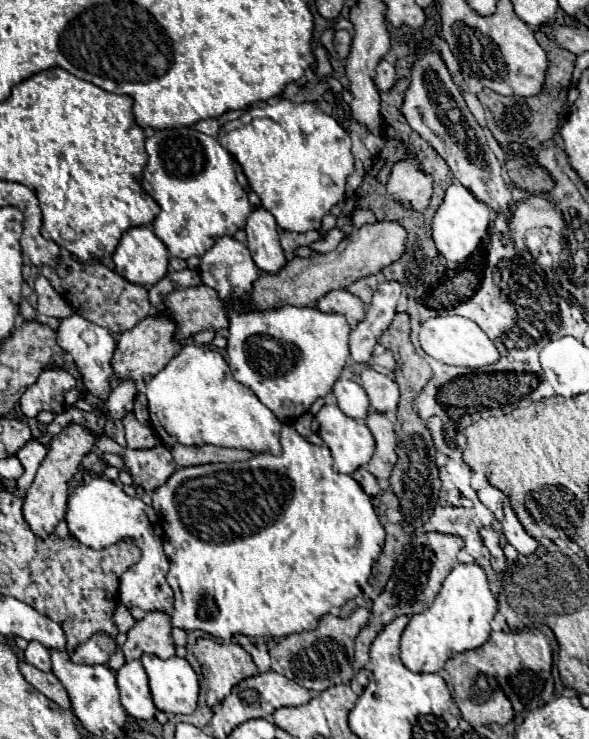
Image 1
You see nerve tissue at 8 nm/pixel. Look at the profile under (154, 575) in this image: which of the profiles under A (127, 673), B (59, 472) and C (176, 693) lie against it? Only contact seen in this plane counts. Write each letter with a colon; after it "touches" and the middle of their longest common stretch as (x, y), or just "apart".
A: apart
B: touches (66, 507)
C: apart

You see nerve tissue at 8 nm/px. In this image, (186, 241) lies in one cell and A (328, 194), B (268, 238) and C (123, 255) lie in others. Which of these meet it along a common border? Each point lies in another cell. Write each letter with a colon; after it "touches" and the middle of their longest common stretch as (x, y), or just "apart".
A: touches (224, 147)
B: touches (246, 218)
C: touches (161, 240)

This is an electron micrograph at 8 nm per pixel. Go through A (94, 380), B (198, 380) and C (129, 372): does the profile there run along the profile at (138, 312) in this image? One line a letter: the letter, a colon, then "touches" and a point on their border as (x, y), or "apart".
A: touches (95, 323)
B: apart
C: touches (135, 325)

